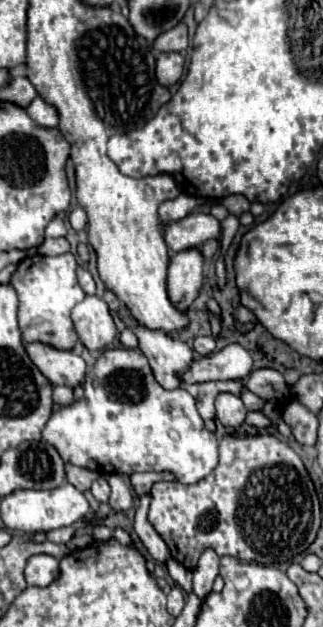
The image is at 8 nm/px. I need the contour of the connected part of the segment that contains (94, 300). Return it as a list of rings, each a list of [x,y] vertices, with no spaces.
[[[88,295],[72,311],[72,321],[80,341],[90,349],[102,349],[116,337],[118,329],[108,311],[108,303],[96,295]]]

